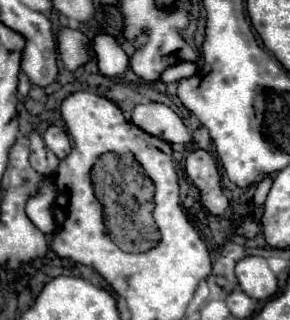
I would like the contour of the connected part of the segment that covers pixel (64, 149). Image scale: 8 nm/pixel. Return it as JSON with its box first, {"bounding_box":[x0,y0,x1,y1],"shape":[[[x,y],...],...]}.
{"bounding_box":[44,126,70,160],"shape":[[[50,126],[44,134],[44,142],[46,146],[50,146],[50,150],[60,158],[64,160],[68,154],[70,154],[70,138],[66,134],[64,128],[56,128],[56,126]]]}

